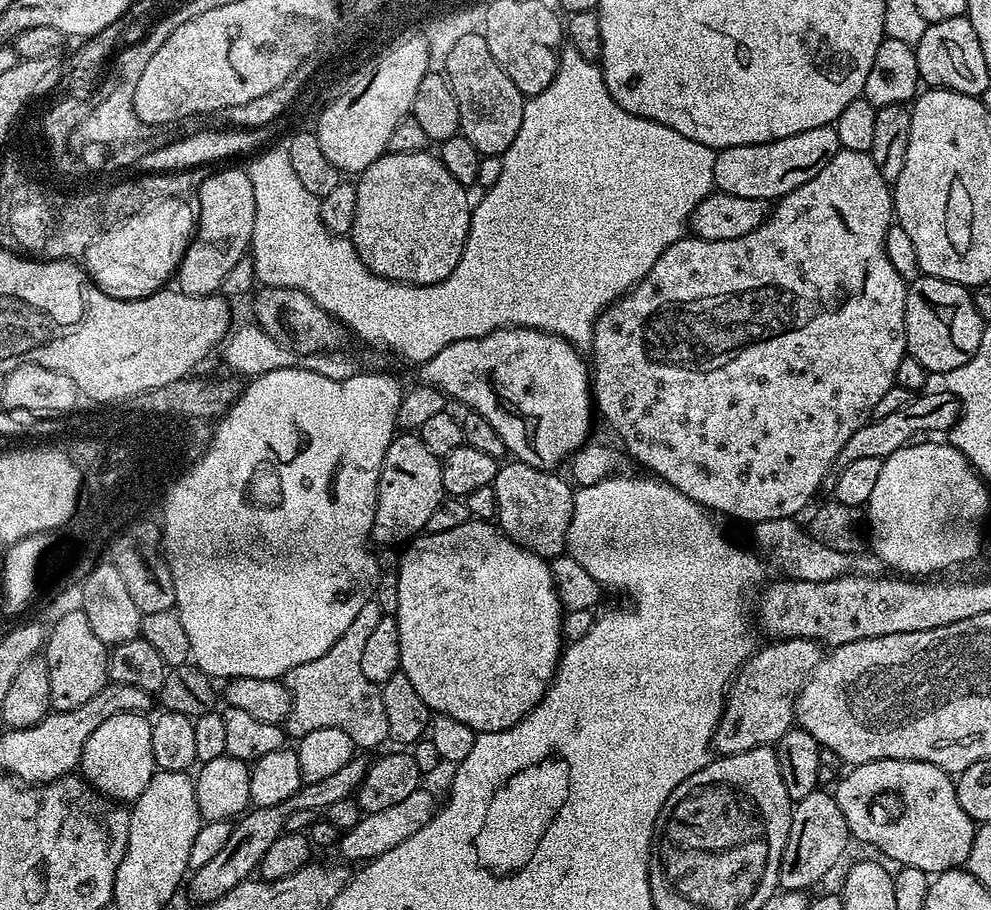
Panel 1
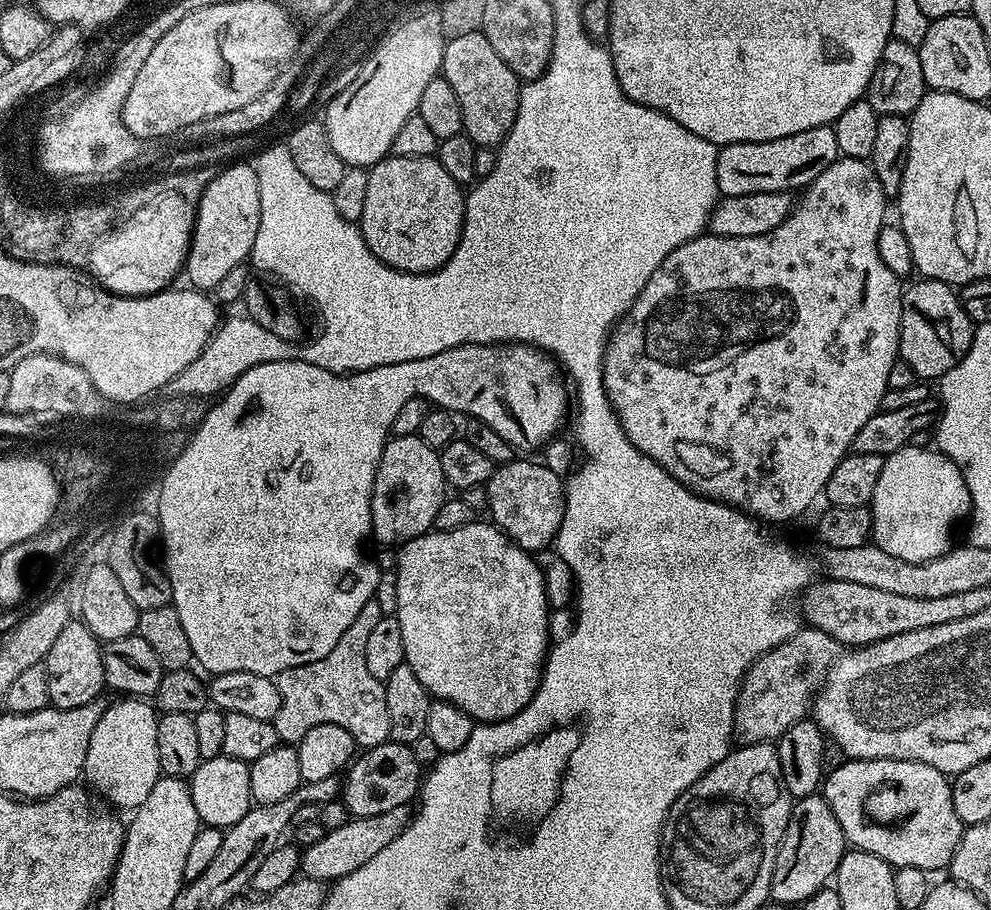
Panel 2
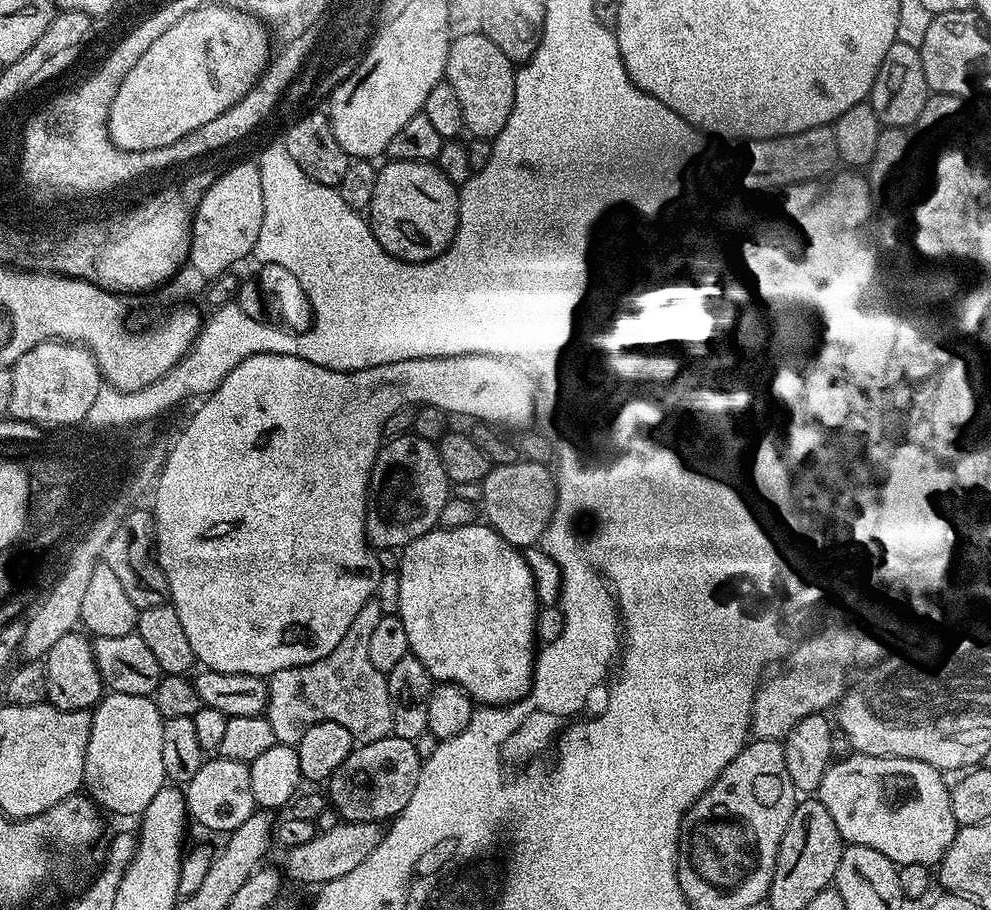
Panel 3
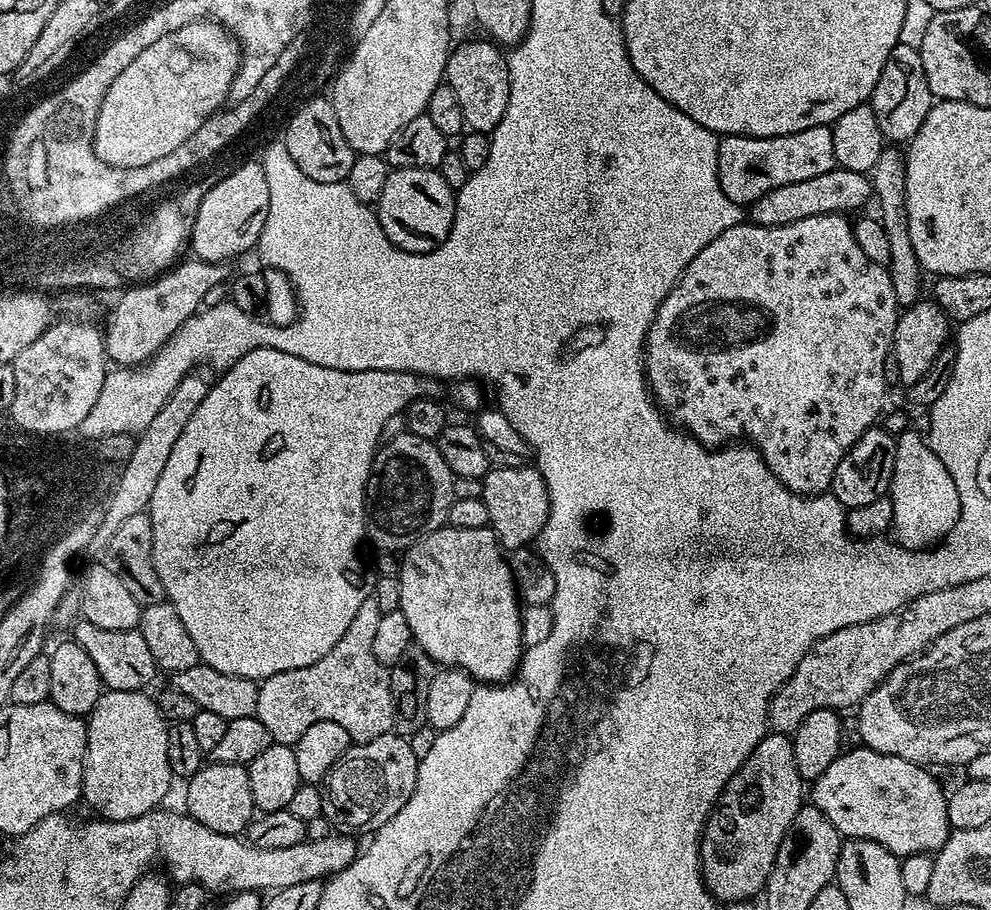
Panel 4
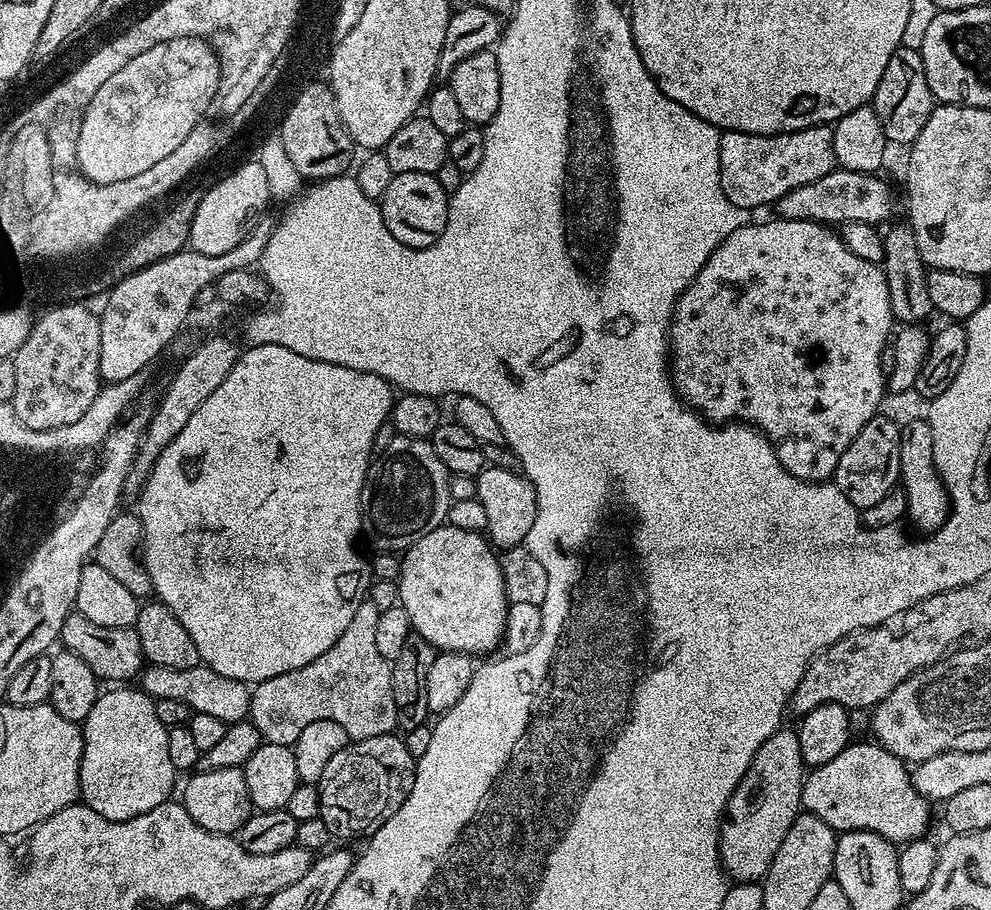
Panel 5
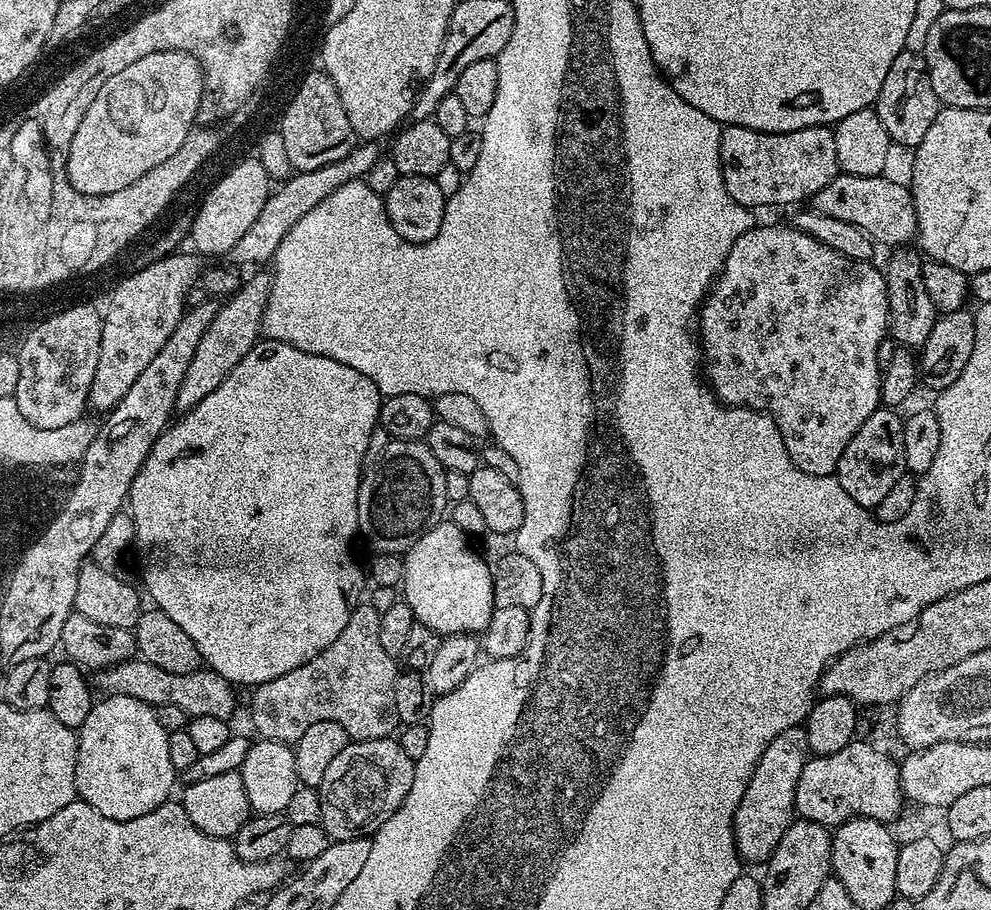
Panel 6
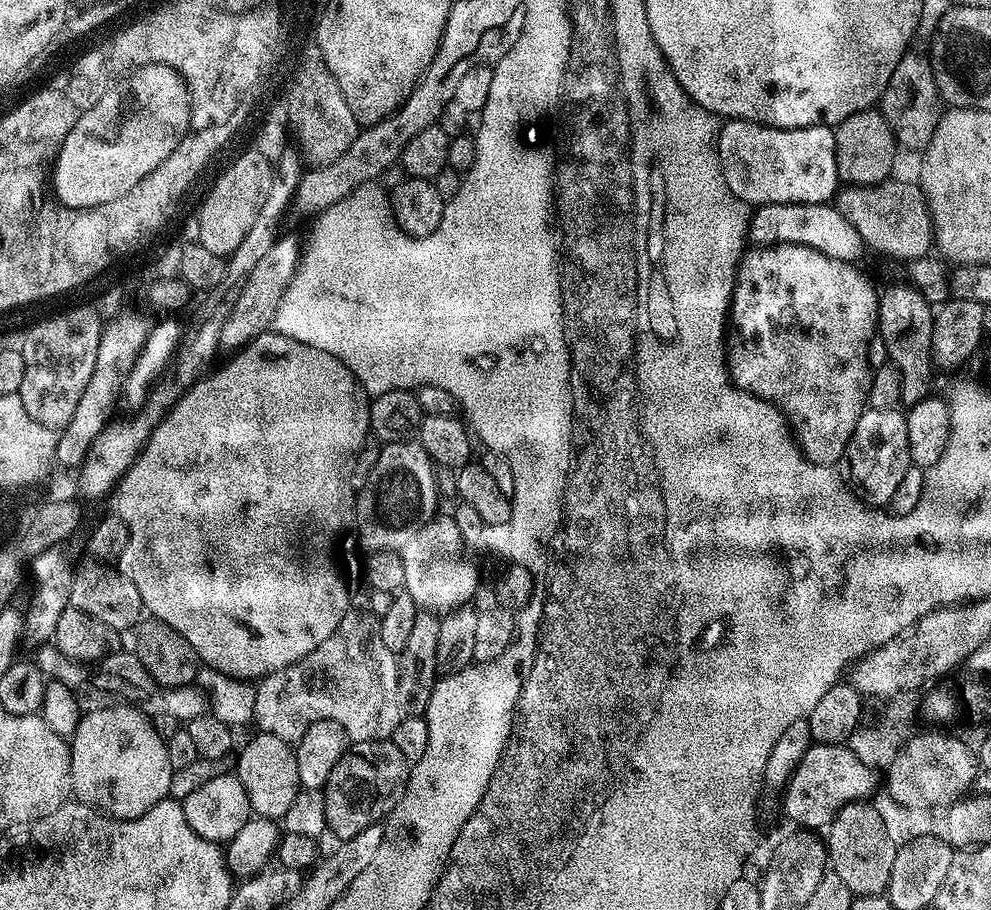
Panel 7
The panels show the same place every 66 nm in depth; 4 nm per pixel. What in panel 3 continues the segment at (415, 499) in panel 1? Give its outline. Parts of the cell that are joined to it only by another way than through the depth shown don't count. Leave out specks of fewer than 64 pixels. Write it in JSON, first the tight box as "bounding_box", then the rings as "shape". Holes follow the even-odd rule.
{"bounding_box":[366,434,450,550],"shape":[[[415,434],[391,437],[376,454],[372,477],[368,480],[368,513],[366,530],[368,542],[373,549],[399,548],[403,550],[414,538],[431,532],[440,523],[442,506],[450,495],[450,481],[442,466],[439,447],[433,441],[424,440]]]}

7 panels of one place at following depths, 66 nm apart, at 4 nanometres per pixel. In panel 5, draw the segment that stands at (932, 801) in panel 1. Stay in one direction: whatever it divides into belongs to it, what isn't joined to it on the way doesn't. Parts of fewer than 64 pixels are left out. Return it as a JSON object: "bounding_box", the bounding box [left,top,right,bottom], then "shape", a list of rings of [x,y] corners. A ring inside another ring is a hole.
{"bounding_box":[800,743,928,846],"shape":[[[849,743],[848,747],[842,750],[842,754],[838,754],[838,758],[830,758],[830,762],[826,762],[820,768],[811,769],[804,778],[804,789],[800,799],[803,811],[813,812],[815,816],[822,818],[822,822],[836,829],[837,833],[870,830],[897,846],[903,846],[910,840],[921,839],[928,828],[928,797],[918,794],[905,761],[890,754],[880,747],[879,743],[871,743]]]}

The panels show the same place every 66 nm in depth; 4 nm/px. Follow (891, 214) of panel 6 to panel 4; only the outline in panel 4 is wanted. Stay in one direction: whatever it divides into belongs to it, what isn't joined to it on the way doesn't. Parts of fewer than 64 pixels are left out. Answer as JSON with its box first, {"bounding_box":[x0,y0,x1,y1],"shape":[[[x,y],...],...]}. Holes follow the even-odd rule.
{"bounding_box":[746,166,872,228],"shape":[[[839,166],[831,168],[826,174],[818,174],[818,178],[806,178],[806,182],[790,182],[790,186],[778,186],[762,198],[758,198],[747,209],[746,216],[751,223],[760,228],[777,228],[794,222],[802,222],[802,218],[829,216],[835,212],[841,214],[859,213],[867,200],[871,201],[872,181],[863,172],[846,170]]]}

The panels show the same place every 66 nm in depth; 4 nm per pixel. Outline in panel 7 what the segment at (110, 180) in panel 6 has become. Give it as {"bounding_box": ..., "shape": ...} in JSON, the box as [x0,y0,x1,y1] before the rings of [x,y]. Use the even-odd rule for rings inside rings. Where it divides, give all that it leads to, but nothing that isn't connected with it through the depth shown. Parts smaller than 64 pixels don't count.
{"bounding_box":[50,64,192,208],"shape":[[[143,64],[140,68],[133,68],[109,84],[102,98],[98,98],[98,102],[94,102],[94,106],[90,106],[90,110],[86,110],[66,134],[50,172],[50,184],[53,189],[56,187],[59,203],[67,208],[93,208],[114,202],[114,198],[122,198],[126,190],[134,190],[150,170],[158,170],[158,166],[174,154],[191,123],[192,97],[180,73],[166,64]]]}

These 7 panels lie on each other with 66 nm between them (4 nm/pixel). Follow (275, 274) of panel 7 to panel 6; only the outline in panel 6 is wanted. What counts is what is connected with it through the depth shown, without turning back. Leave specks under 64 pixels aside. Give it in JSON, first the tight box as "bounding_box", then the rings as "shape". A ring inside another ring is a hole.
{"bounding_box":[177,275,271,413],"shape":[[[271,275],[252,276],[249,280],[247,277],[240,289],[217,307],[214,322],[210,322],[206,334],[202,334],[202,342],[198,342],[198,350],[194,350],[194,358],[182,377],[182,386],[178,386],[177,413],[190,411],[206,398],[206,394],[218,390],[218,386],[226,382],[226,374],[230,374],[230,370],[234,370],[234,366],[238,366],[238,362],[242,362],[242,358],[246,358],[248,351],[261,339],[260,327],[271,289]]]}

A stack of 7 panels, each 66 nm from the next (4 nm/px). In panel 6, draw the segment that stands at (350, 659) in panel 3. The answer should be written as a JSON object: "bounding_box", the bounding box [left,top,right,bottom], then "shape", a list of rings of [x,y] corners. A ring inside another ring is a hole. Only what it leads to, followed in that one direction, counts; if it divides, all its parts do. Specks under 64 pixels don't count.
{"bounding_box":[252,602,398,746],"shape":[[[371,602],[357,603],[342,634],[322,654],[314,654],[310,662],[298,666],[298,670],[290,670],[290,674],[255,685],[256,693],[252,696],[255,735],[292,746],[314,722],[338,722],[349,741],[389,739],[398,728],[394,706],[398,664],[382,646],[379,625],[380,612],[374,610]]]}

